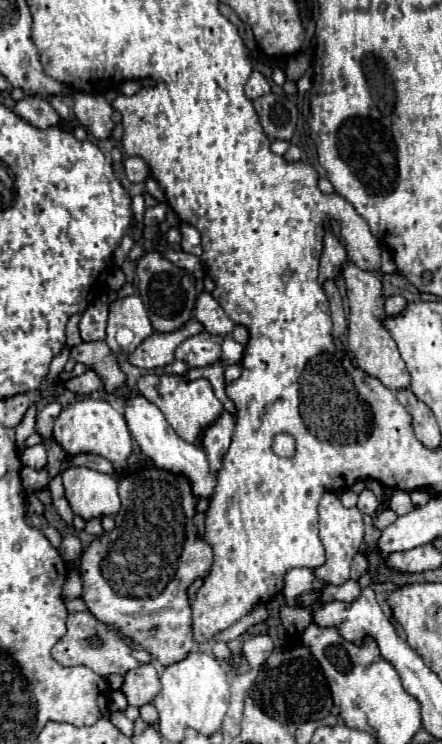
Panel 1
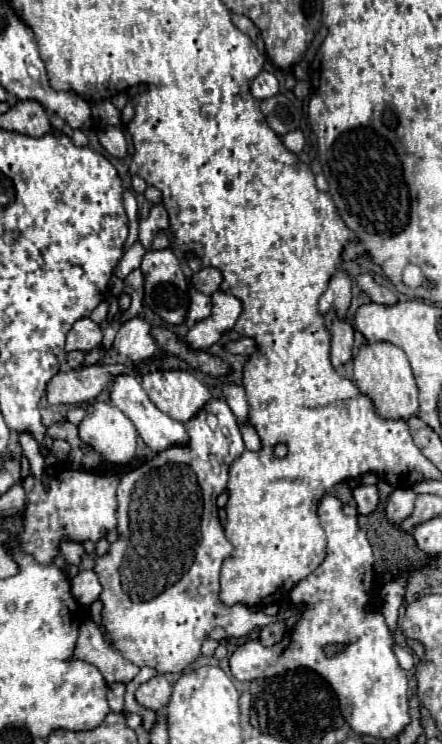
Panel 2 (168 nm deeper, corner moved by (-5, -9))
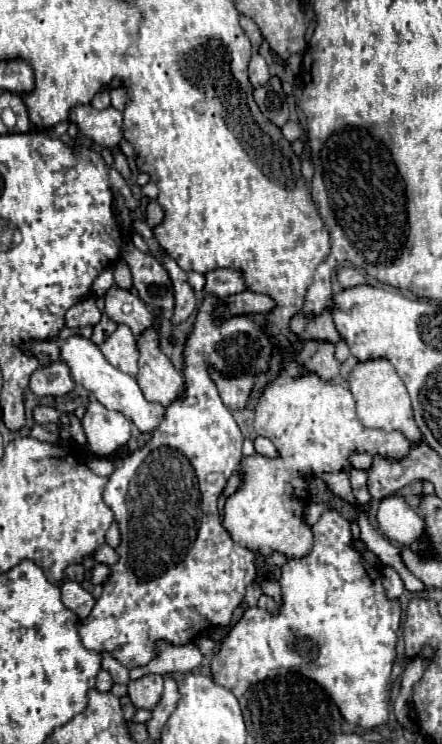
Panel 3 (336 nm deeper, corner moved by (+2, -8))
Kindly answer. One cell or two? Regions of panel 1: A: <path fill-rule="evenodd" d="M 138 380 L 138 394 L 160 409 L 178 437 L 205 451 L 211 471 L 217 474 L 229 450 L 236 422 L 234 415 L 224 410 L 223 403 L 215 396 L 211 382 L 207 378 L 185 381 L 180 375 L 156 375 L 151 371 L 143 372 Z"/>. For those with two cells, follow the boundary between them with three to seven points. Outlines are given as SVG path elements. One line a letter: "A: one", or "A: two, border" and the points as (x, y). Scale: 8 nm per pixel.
A: two, border (223, 409), (220, 415), (202, 433), (200, 440), (202, 447)

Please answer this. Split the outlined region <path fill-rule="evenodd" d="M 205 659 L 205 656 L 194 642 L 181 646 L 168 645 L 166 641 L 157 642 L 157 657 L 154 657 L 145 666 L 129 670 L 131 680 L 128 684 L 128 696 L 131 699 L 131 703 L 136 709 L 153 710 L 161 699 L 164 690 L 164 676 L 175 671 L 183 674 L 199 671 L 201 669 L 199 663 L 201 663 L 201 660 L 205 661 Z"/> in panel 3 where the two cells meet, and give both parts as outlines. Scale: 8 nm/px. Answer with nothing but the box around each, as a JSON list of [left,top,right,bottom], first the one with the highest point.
[[129,641,205,679],[128,674,164,710]]

